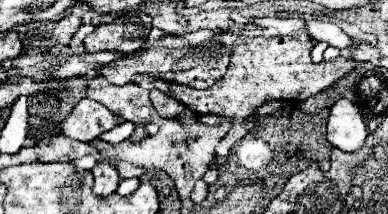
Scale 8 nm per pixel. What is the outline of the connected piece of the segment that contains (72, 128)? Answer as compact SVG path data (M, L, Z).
M82 98L72 108L72 112L66 116L66 120L58 122L56 126L50 126L50 128L38 128L34 134L34 140L48 138L54 130L62 130L66 136L70 136L74 140L92 142L102 132L114 128L114 124L118 124L118 122L120 122L120 118L114 116L104 104L94 102L90 98Z

